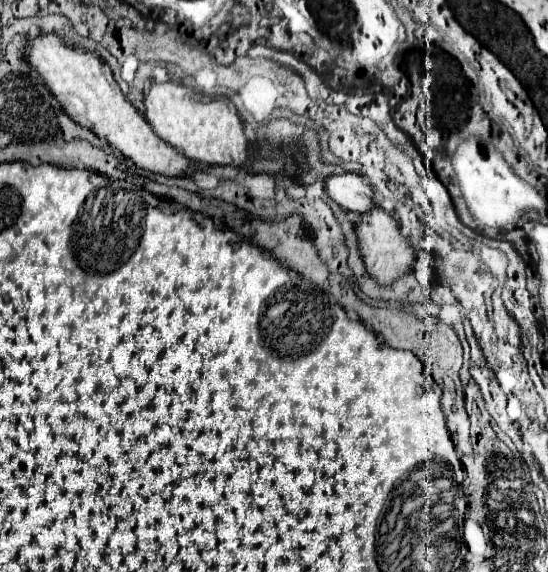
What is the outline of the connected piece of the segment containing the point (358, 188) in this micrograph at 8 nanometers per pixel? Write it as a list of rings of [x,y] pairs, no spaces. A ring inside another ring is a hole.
[[[334,173],[324,179],[324,189],[328,197],[346,211],[364,213],[364,209],[376,207],[370,185],[356,173]]]

